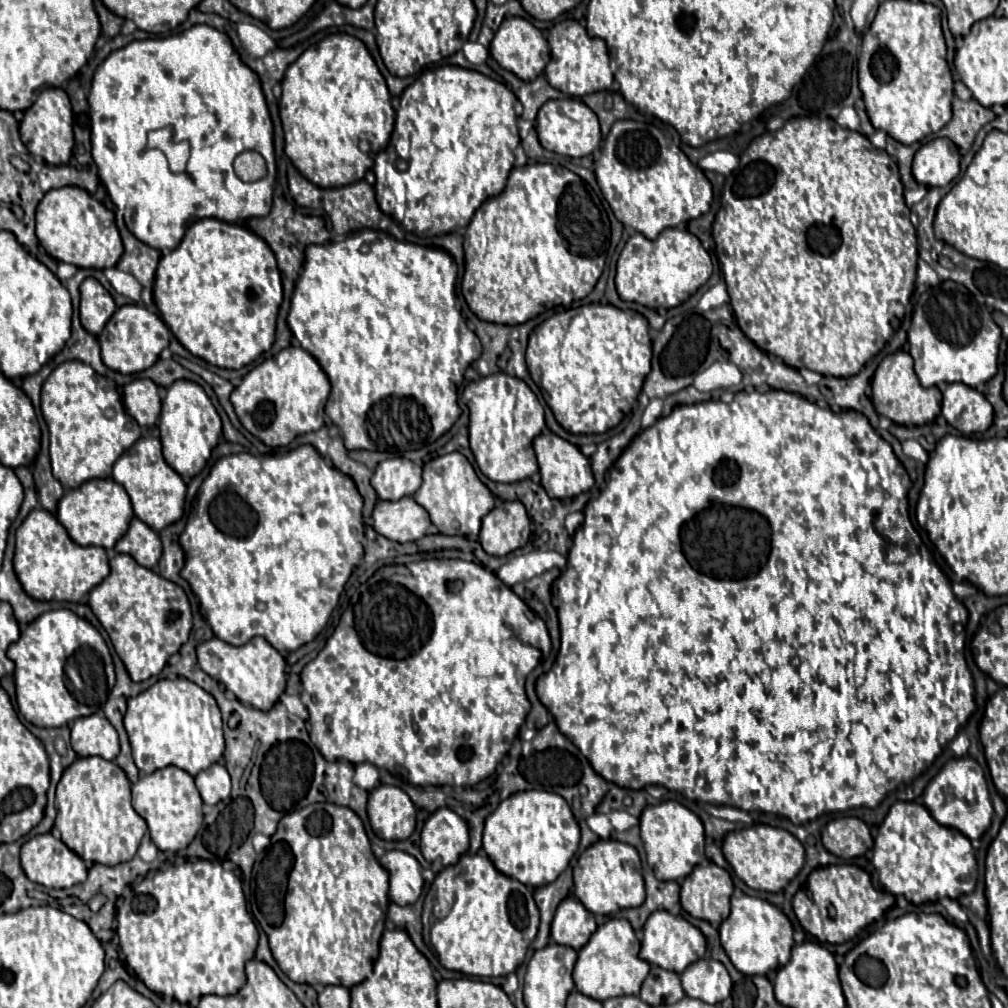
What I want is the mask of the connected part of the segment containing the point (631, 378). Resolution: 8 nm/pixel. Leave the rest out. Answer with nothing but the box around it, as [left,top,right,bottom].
[525,304,650,434]

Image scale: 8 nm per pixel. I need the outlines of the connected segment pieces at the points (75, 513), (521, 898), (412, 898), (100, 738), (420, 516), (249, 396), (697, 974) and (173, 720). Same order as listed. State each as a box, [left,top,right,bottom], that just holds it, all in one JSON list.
[[58,478,134,550],[424,854,538,976],[380,850,424,906],[72,714,120,760],[372,498,430,542],[230,346,330,446],[680,958,732,1004],[124,678,224,776]]

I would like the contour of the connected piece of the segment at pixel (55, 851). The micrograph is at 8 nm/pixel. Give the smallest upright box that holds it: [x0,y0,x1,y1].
[20,832,86,888]

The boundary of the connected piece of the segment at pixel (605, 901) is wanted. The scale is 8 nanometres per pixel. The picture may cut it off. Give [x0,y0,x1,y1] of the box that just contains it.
[574,840,644,914]

